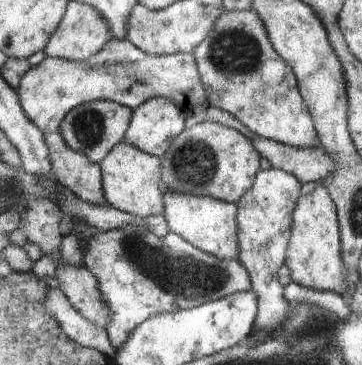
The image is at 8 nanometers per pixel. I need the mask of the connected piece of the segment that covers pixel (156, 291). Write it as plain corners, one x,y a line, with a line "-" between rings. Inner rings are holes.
139,226
96,231
96,236
88,242
84,265
98,277
100,290
112,309
112,320
106,330
115,348
121,348
135,328
154,315
168,314
177,309
190,310
237,292
250,292
254,288
247,268
239,260
222,260
215,254
195,247
181,236
171,234
166,238
158,238

